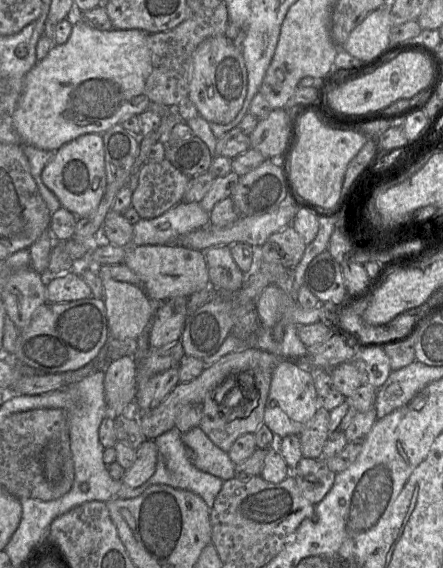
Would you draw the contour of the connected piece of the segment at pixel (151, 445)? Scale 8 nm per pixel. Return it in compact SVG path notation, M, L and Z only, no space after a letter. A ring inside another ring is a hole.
M145 440L136 449L135 462L125 470L121 481L132 488L141 486L155 473L157 457L158 450L154 440Z

